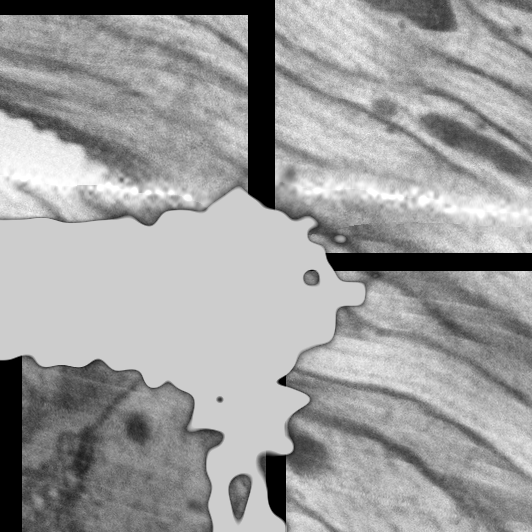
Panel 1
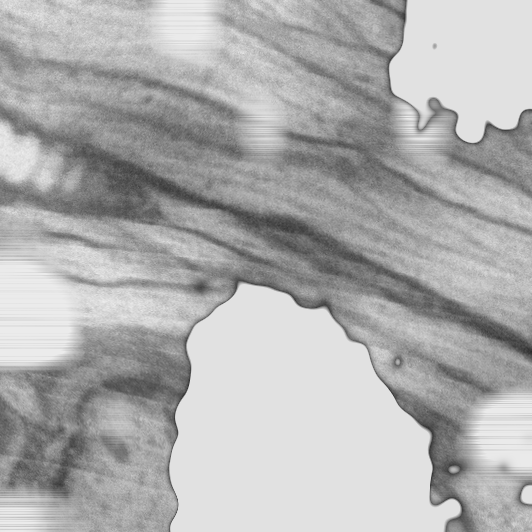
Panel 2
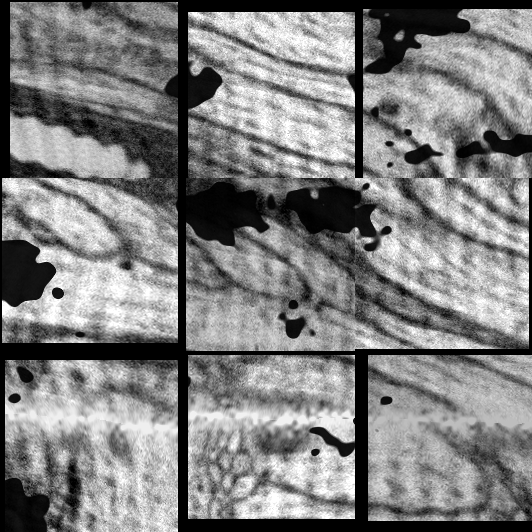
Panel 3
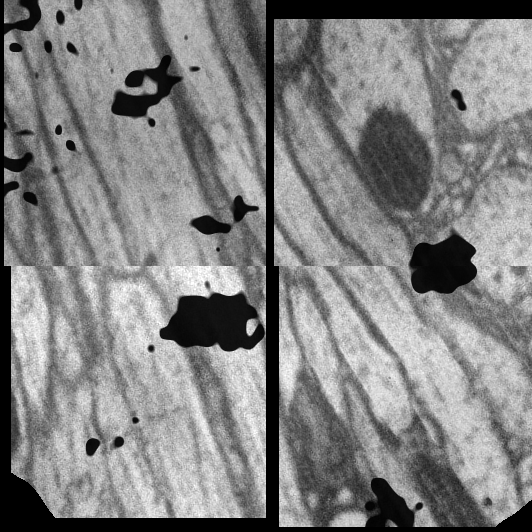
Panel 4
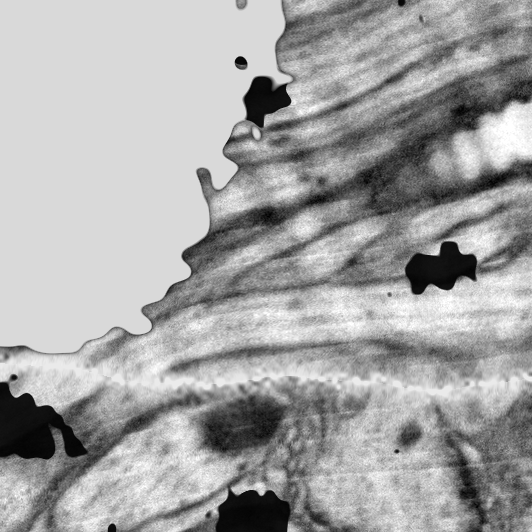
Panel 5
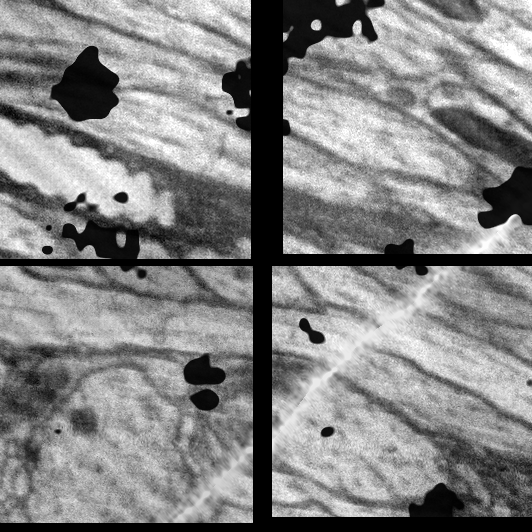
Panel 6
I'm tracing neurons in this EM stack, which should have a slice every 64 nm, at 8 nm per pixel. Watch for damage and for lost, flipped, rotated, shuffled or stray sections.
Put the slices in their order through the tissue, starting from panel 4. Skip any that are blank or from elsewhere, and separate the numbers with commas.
4, 2, 5, 3, 1, 6

